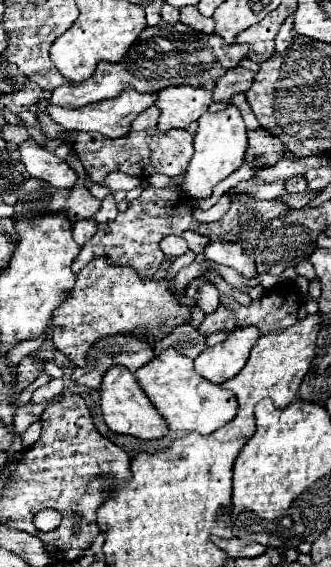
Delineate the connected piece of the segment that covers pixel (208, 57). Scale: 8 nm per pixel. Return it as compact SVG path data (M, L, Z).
M161 22L159 26L147 28L145 32L141 32L139 40L129 48L127 56L119 64L99 62L95 74L89 80L79 82L79 84L67 82L53 92L51 100L43 100L35 112L41 124L41 134L57 136L59 132L63 132L59 124L49 122L49 114L45 112L45 106L49 104L57 104L63 108L79 108L79 106L87 106L99 100L115 98L123 88L129 88L129 86L133 86L139 92L159 92L167 86L185 84L185 82L197 86L197 84L203 84L203 80L219 80L227 70L237 68L239 62L245 60L247 56L249 56L247 44L227 46L223 38L219 38L217 34L201 34L187 28L181 22L175 26Z

